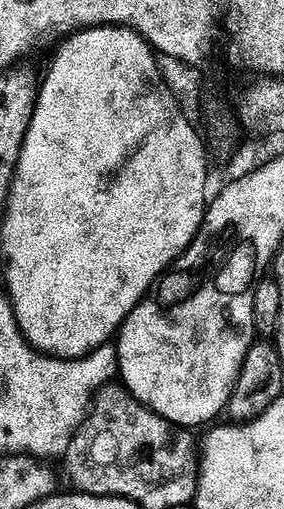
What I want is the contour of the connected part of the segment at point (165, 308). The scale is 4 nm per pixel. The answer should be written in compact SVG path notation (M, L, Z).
M200 225L191 244L182 252L186 260L178 257L176 269L165 273L157 281L152 294L147 295L124 318L116 333L116 359L118 376L127 392L132 396L144 398L146 407L158 416L164 417L171 426L193 429L194 424L209 425L214 415L225 409L230 400L230 392L234 388L236 378L240 374L240 366L244 362L244 354L252 351L256 333L253 324L253 292L250 284L246 288L218 288L218 272L222 272L222 264L218 264L218 240L214 240L214 232Z

